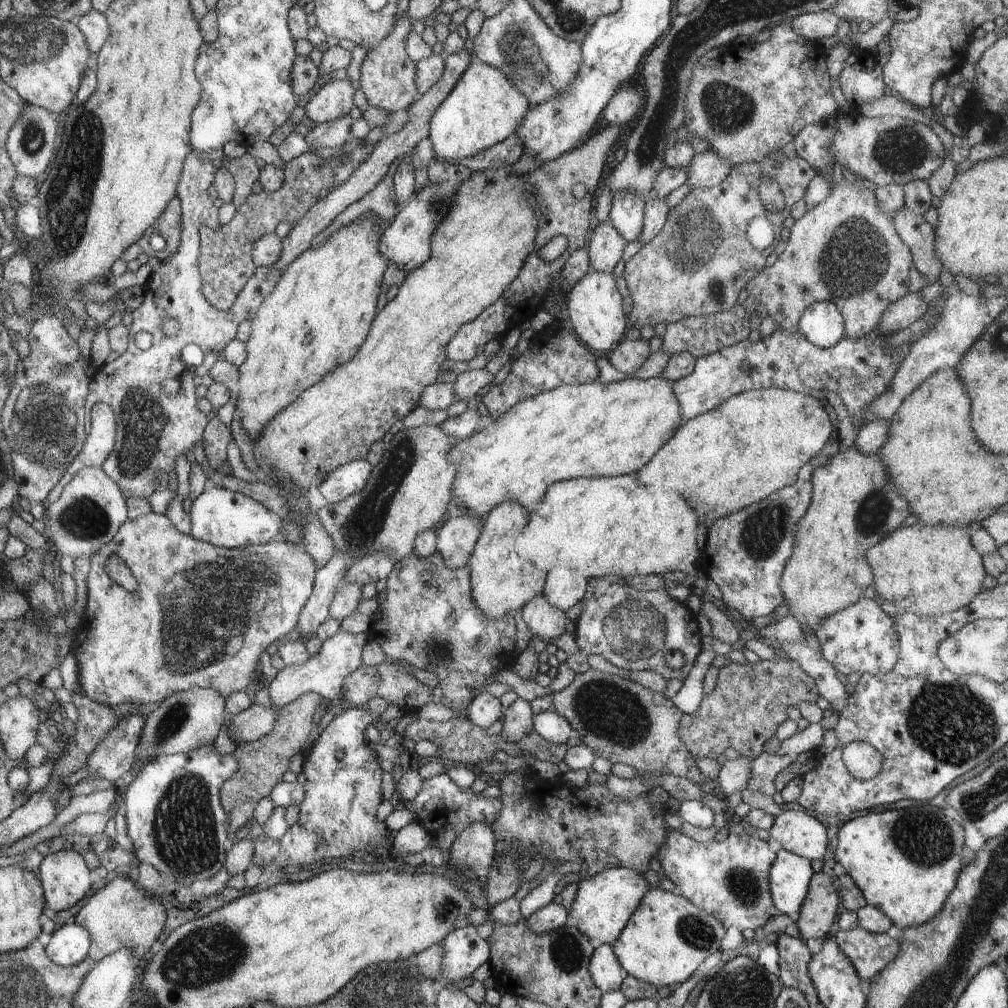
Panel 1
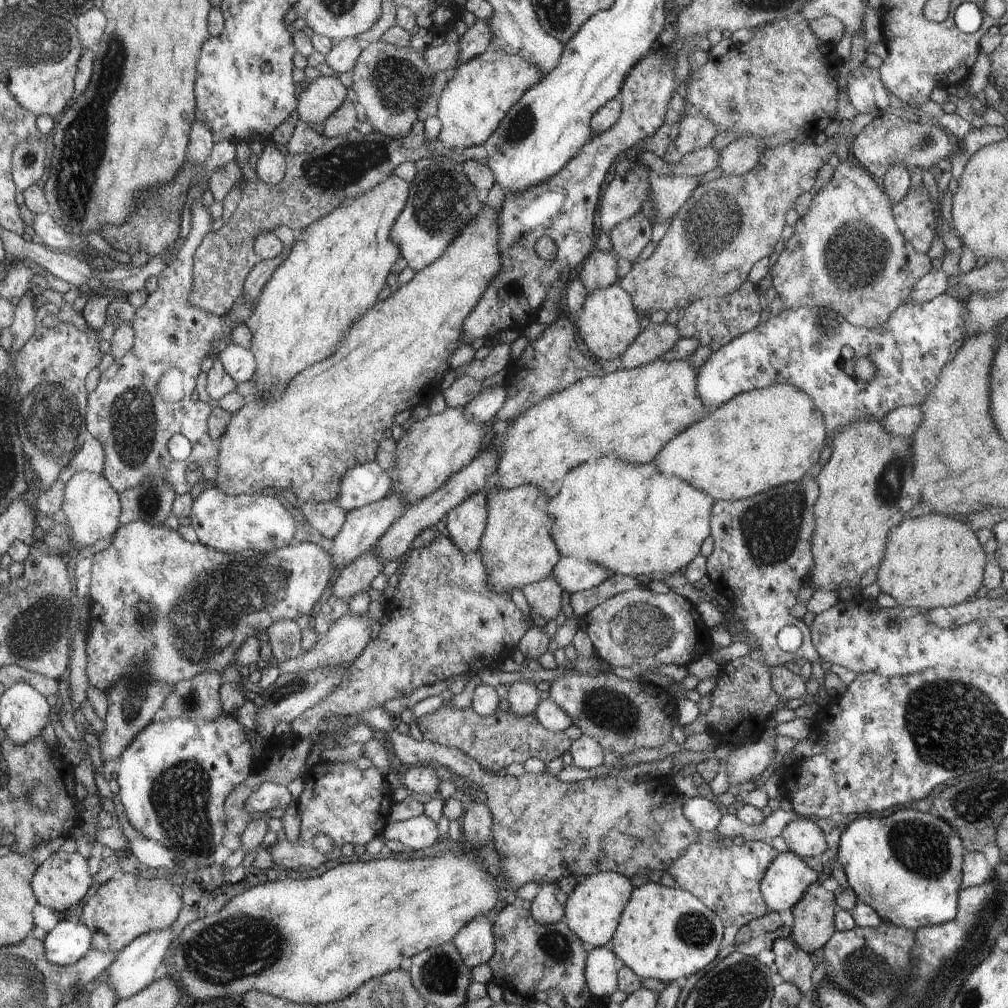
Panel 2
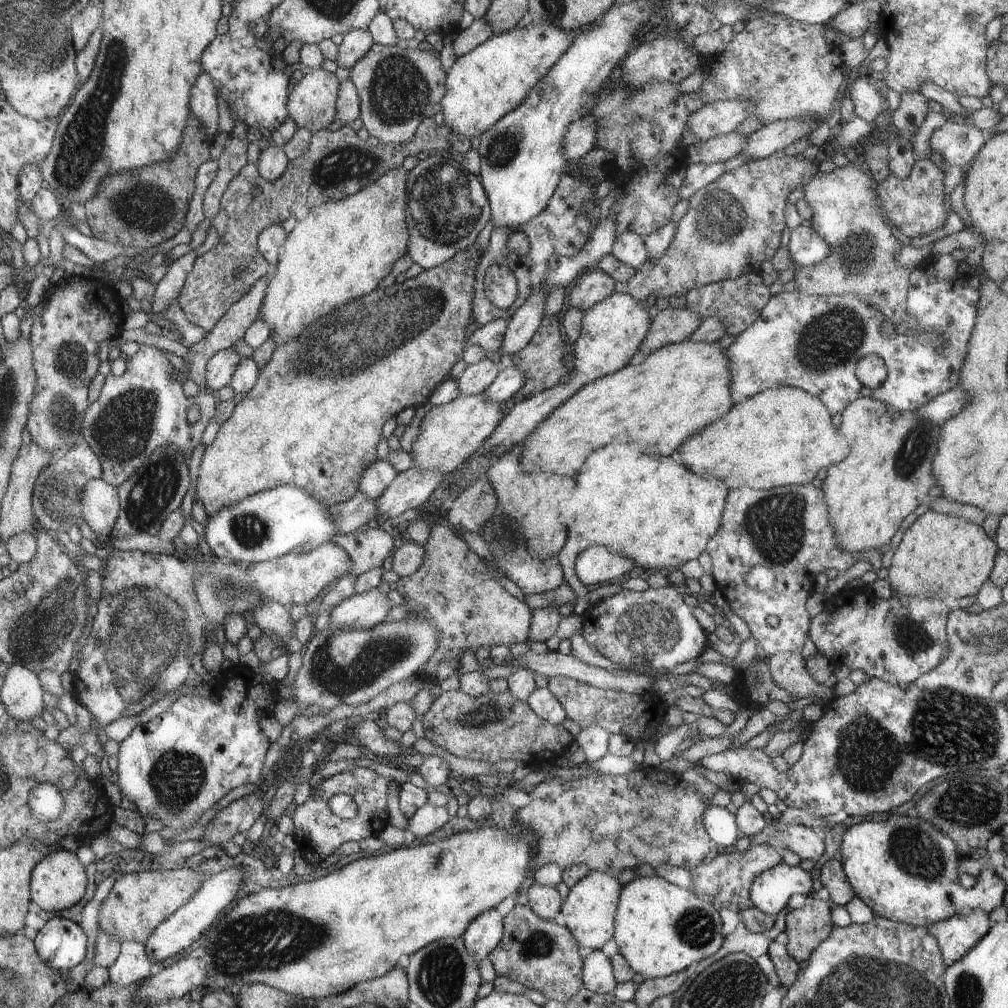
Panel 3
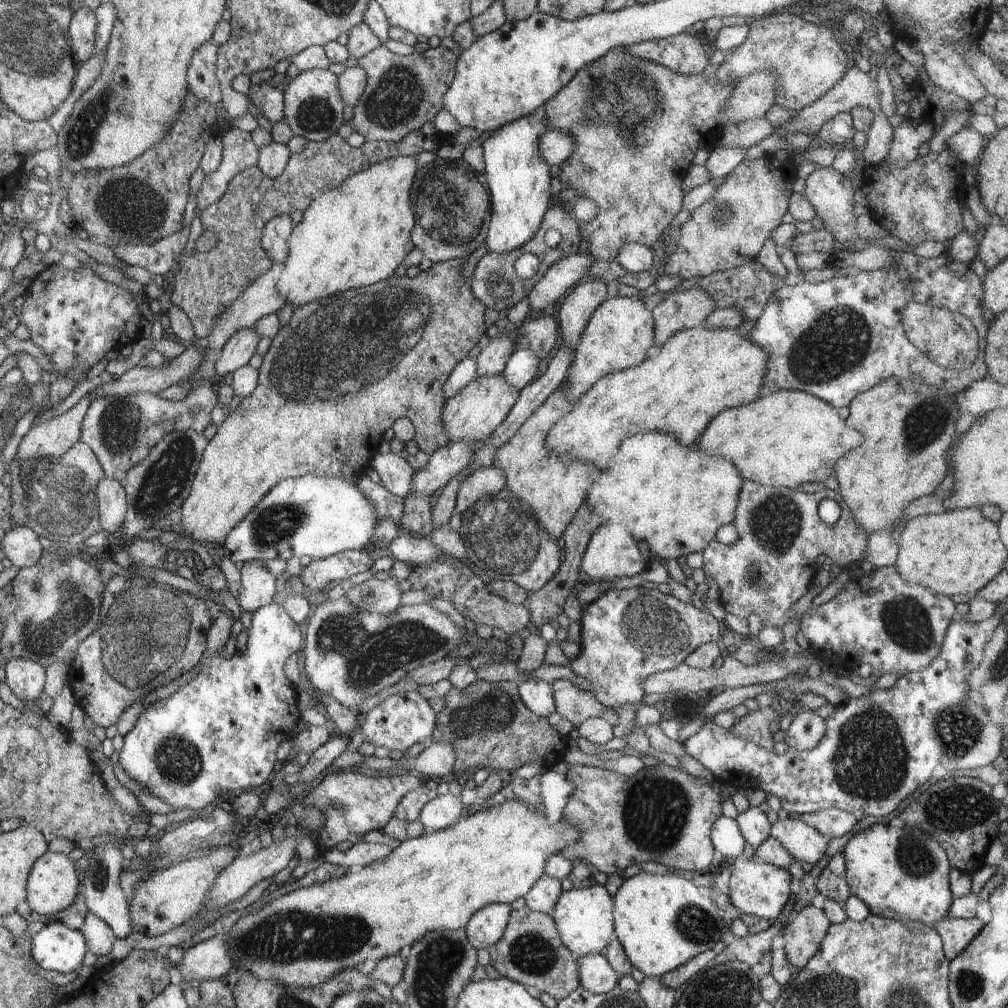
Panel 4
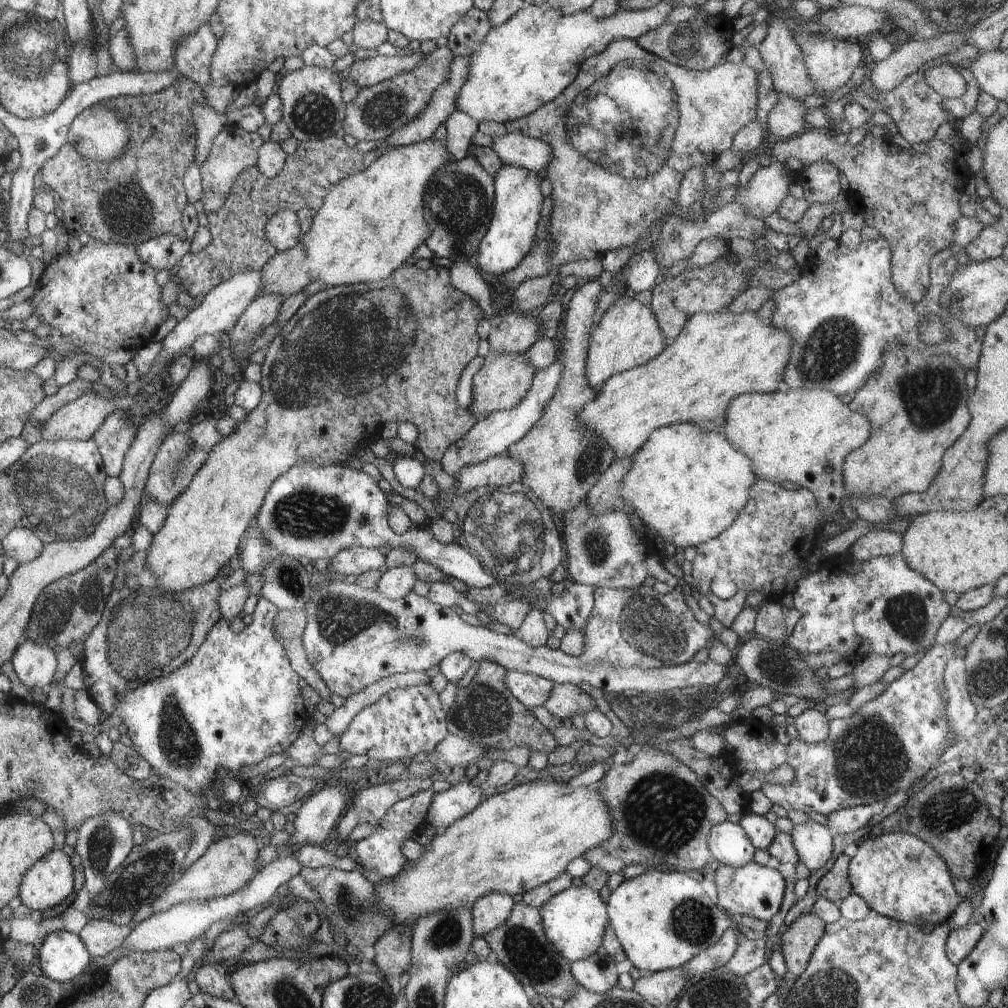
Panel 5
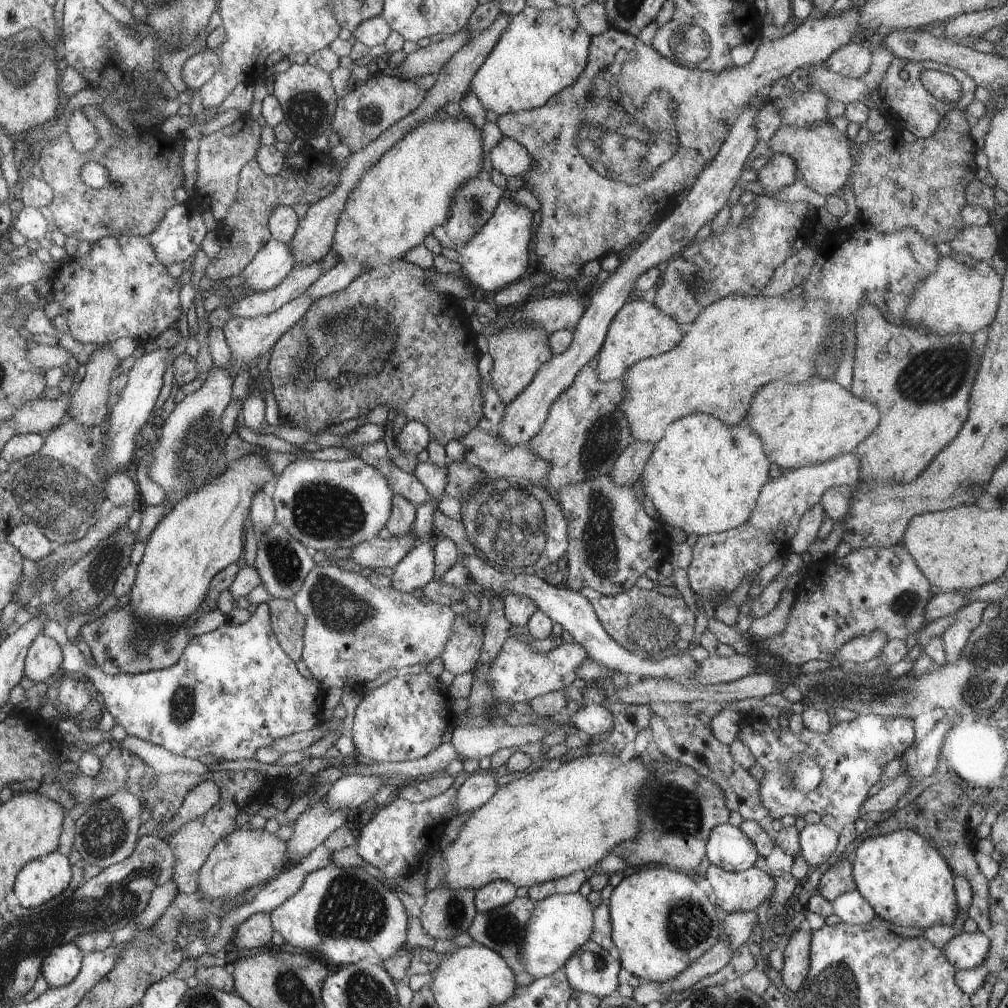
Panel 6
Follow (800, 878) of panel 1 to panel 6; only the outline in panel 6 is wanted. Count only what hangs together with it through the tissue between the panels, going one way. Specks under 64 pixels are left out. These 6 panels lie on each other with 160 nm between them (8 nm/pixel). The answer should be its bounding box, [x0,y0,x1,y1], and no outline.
[703,864,776,914]

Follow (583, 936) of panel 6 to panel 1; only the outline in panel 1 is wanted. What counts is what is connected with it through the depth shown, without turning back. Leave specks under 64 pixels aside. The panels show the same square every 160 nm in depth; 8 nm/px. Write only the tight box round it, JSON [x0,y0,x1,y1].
[570,867,651,945]

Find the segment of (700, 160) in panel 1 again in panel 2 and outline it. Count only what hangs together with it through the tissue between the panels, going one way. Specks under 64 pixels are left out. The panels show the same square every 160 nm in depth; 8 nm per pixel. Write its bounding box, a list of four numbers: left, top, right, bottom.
[718,135,764,175]

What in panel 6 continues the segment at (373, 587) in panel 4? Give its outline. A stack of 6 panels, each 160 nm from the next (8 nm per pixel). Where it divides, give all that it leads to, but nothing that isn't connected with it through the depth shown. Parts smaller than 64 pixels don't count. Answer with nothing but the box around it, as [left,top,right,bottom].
[390,541,436,593]

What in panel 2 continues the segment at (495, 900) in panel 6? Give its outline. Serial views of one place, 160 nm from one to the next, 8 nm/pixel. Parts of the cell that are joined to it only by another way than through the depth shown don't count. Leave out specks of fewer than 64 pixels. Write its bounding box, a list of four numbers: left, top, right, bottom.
[451,915,496,969]

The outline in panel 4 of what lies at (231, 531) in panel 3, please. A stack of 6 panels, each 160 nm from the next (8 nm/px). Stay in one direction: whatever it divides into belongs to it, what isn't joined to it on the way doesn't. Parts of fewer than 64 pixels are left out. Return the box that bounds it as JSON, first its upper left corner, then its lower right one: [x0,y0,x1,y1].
[221,474,378,564]

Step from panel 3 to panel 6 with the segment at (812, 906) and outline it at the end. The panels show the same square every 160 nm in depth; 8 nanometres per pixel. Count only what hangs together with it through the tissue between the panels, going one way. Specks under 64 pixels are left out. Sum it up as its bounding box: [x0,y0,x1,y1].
[782,929,812,994]

